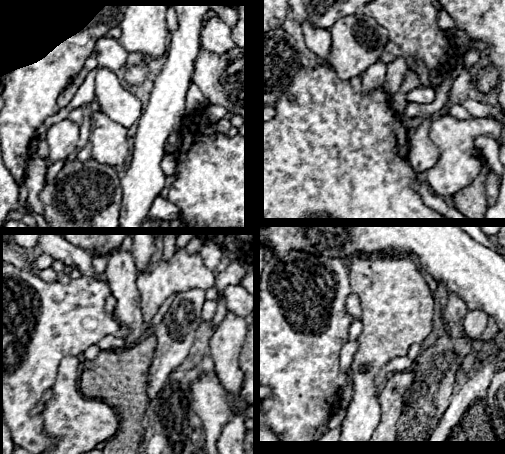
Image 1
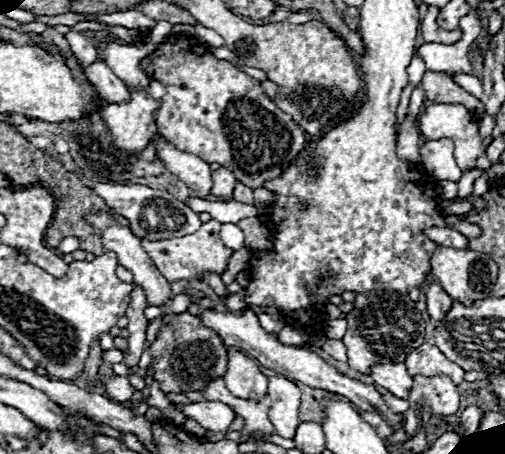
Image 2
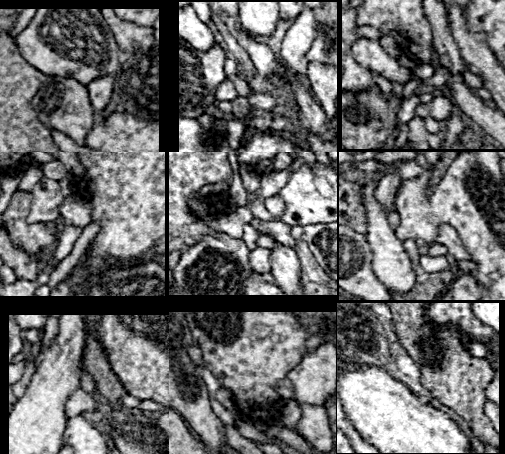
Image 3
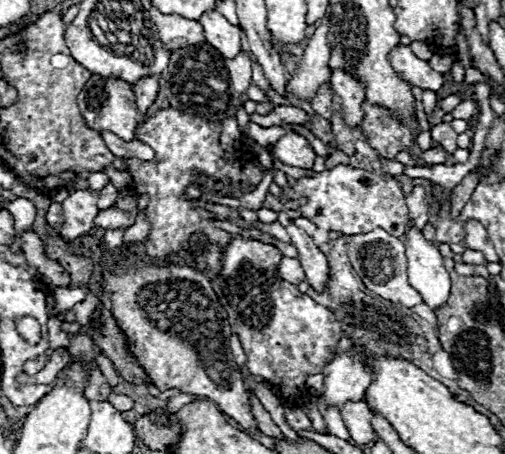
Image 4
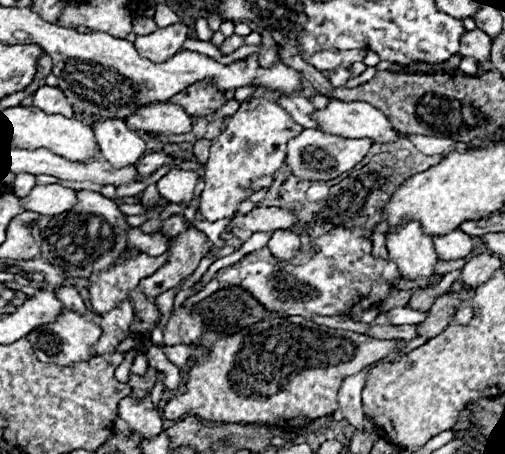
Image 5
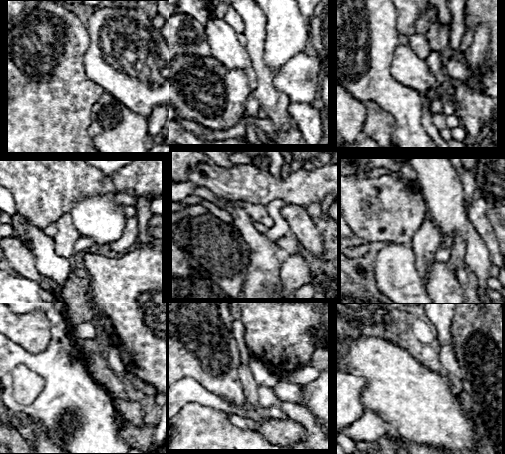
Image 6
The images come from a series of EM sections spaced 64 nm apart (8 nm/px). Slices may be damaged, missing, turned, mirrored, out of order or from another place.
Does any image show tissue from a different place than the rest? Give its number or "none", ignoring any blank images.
none

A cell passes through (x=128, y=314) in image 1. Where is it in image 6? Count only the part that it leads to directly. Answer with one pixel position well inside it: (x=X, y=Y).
(x=447, y=295)

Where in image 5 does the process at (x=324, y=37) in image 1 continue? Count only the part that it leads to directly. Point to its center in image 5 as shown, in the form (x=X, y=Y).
(x=70, y=297)

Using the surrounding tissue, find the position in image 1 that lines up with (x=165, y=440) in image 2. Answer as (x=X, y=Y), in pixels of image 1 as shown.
(x=9, y=159)

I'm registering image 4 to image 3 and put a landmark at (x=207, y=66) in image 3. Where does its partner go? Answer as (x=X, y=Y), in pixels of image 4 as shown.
(x=231, y=66)

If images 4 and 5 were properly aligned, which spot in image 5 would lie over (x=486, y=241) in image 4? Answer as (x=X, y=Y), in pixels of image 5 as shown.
(x=343, y=54)

